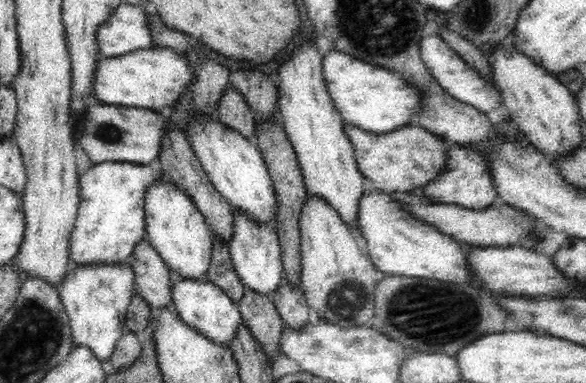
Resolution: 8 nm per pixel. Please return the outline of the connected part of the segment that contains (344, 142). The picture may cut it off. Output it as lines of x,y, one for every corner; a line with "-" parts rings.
310,42
298,46
278,72
280,92
258,68
231,72
229,82
243,93
255,116
264,116
274,108
281,112
288,141
292,142
302,169
306,195
316,193
326,197
344,221
356,226
357,201
364,192
364,175
357,166
353,145
345,135
341,114
329,95
323,74
323,58

